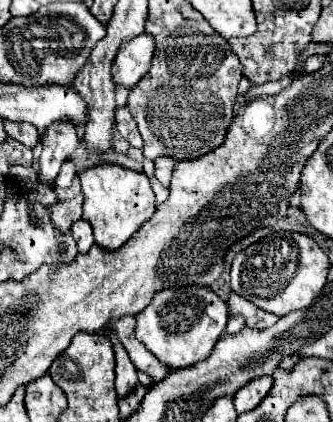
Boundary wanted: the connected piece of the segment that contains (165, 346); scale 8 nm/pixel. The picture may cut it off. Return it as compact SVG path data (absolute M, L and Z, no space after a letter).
M185 286L185 288L165 288L157 292L151 304L139 312L137 316L137 338L145 344L145 348L155 354L163 364L171 370L193 366L205 360L213 344L223 334L229 310L227 302L221 300L211 288L205 286Z

